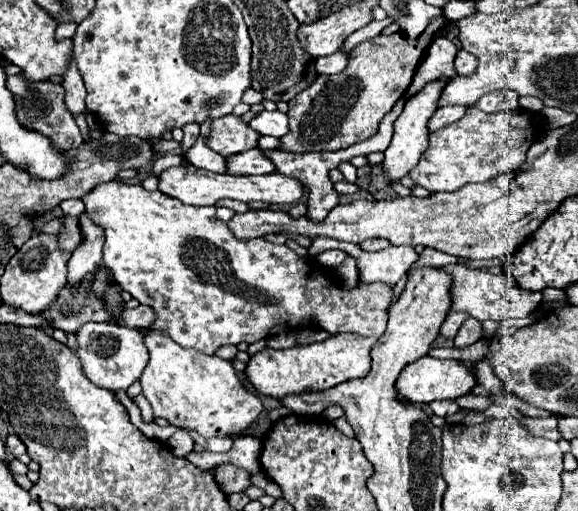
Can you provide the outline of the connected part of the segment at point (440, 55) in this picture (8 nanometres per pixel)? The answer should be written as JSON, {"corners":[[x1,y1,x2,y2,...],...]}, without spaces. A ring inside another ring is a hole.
{"corners":[[442,36,434,38,432,46,428,48,428,58,416,70,416,76,410,84,410,88,406,90,406,96,408,98,414,96,430,80,438,80,438,78,444,78,444,76,456,76,456,70,454,70,456,52,458,52,458,48,448,38,442,38]]}

